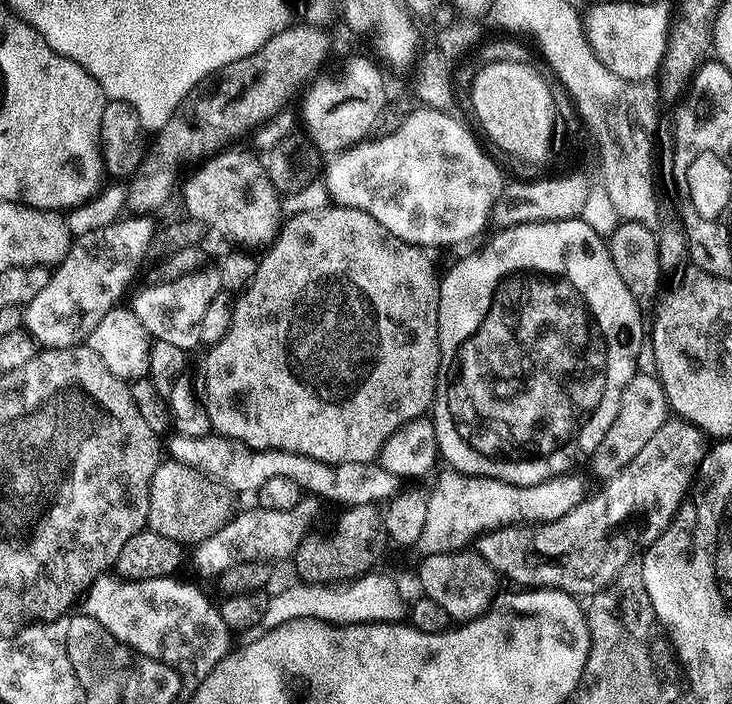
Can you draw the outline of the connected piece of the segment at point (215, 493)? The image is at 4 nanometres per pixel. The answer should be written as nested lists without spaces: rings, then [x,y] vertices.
[[[165,459],[154,470],[154,478],[150,482],[150,510],[148,511],[148,528],[151,531],[162,534],[162,538],[170,538],[174,542],[185,546],[197,546],[201,542],[214,535],[227,520],[234,515],[232,508],[234,493],[232,489],[220,484],[212,476],[199,472],[197,468],[191,468],[176,460]]]

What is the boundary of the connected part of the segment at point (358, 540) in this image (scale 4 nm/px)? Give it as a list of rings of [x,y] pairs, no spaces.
[[[374,504],[347,507],[340,526],[333,536],[326,538],[309,537],[300,544],[294,557],[296,572],[305,584],[337,585],[341,582],[351,582],[359,576],[373,571],[376,564],[384,556],[384,551],[390,548],[390,541],[384,529],[384,517],[381,509]]]

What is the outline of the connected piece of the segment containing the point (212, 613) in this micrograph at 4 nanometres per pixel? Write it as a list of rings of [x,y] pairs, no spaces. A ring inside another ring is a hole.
[[[115,574],[99,576],[83,597],[83,615],[89,620],[98,621],[104,630],[128,628],[132,635],[131,647],[143,656],[160,660],[181,674],[189,672],[192,676],[198,676],[197,678],[208,677],[230,655],[231,648],[228,647],[231,646],[234,636],[226,622],[222,622],[222,614],[214,600],[212,604],[211,598],[202,589],[180,579],[176,576],[163,576],[149,580],[125,580],[123,576]]]

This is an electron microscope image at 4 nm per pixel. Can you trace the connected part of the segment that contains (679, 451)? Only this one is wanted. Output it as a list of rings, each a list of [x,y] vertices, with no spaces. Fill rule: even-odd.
[[[679,418],[669,419],[638,452],[634,462],[630,462],[617,476],[609,476],[603,481],[601,492],[593,491],[570,514],[562,514],[557,520],[525,522],[511,528],[496,528],[476,537],[475,551],[505,581],[513,580],[516,586],[543,586],[569,592],[577,598],[591,598],[602,591],[607,584],[613,584],[616,576],[628,564],[633,563],[656,539],[672,525],[680,505],[685,503],[688,487],[698,476],[700,463],[705,458],[706,437],[692,424]]]

